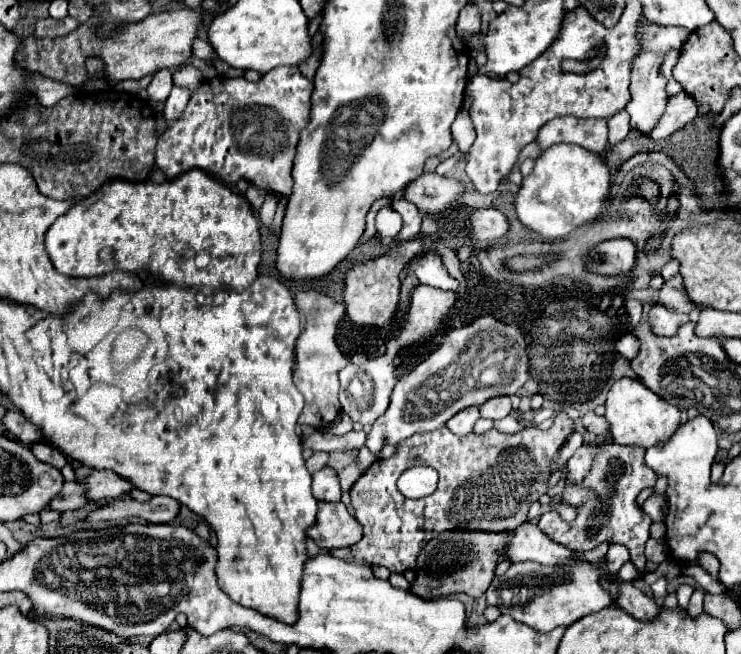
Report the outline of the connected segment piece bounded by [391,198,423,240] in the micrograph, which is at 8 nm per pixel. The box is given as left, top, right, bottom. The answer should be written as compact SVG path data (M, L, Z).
M405 198L393 202L391 206L393 206L393 210L397 210L403 216L403 228L401 228L401 232L397 234L395 240L411 240L411 238L415 238L419 234L419 230L421 230L423 214L415 208L415 204L407 202Z

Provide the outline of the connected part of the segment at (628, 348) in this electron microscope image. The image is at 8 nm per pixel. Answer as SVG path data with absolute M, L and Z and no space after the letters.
M625 334L619 342L617 342L617 350L619 350L619 354L621 356L625 356L625 358L633 358L633 356L637 356L637 352L639 352L639 340L637 340L637 336L635 334Z

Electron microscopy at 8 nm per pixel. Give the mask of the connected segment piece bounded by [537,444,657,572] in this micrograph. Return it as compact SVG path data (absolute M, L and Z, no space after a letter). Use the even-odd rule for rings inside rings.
M607 444L605 452L597 456L593 462L593 468L589 476L585 478L585 484L581 488L565 486L563 500L567 504L573 504L579 508L579 516L575 522L565 524L555 508L545 512L539 520L539 530L547 534L551 540L571 548L571 550L593 550L601 542L609 544L623 544L631 552L631 562L639 572L645 570L645 542L649 540L649 526L651 518L635 506L635 498L643 488L653 488L657 482L657 474L643 462L645 448L641 446L621 446L621 444ZM589 490L595 490L597 496L591 500Z

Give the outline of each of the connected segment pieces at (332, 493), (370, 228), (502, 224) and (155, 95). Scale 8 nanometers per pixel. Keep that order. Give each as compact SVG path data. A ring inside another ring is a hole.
M325 466L323 470L313 474L313 496L323 502L339 502L341 500L341 486L337 470Z
M381 198L381 200L373 202L373 206L371 206L369 214L367 214L367 228L365 228L365 234L363 234L365 240L369 240L369 238L373 238L377 234L377 230L375 230L375 216L377 216L379 208L385 206L385 204L391 204L391 200L389 198Z
M473 208L467 216L469 234L479 244L493 244L507 232L507 218L495 208Z
M159 70L155 76L153 76L153 80L151 80L151 84L147 86L147 92L149 92L149 98L151 100L167 100L167 96L169 96L169 92L171 92L171 88L173 88L173 80L171 80L171 70Z

